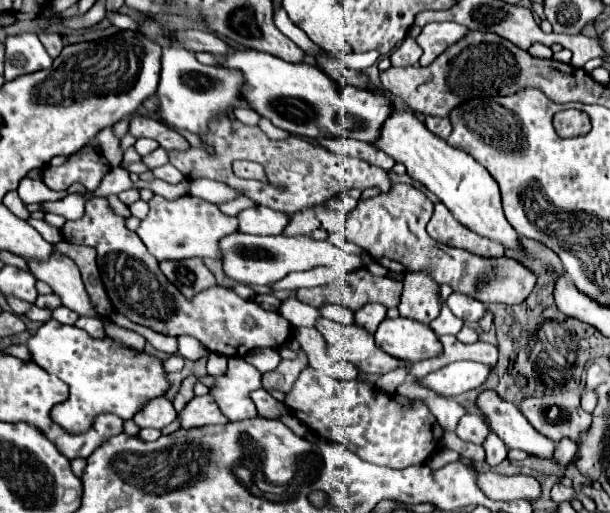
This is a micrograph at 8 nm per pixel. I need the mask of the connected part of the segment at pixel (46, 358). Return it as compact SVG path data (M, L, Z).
M56 320L44 322L38 332L26 342L32 360L48 374L56 374L70 388L68 402L54 406L52 420L68 432L84 432L92 426L96 414L116 414L124 420L132 420L146 402L164 396L170 388L166 370L154 354L146 350L134 350L108 336L92 338L76 326L64 326Z

